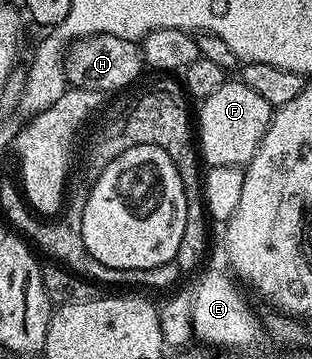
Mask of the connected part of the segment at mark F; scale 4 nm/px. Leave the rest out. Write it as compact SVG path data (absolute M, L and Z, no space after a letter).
M227 80L222 86L215 88L211 96L200 99L199 106L201 106L201 111L198 114L196 111L195 114L195 134L199 139L199 154L204 165L206 167L235 166L238 168L248 166L250 160L253 159L253 153L259 148L267 132L270 120L273 119L274 107L269 106L267 100L259 96L259 92L247 88L247 84L240 80L234 80L234 82Z

